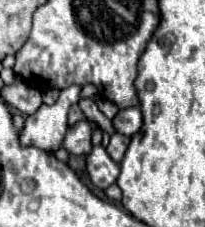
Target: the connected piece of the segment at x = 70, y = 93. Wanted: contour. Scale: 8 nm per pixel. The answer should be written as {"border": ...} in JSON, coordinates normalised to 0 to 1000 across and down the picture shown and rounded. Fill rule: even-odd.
{"border":[[[337,374],[298,401],[278,454],[259,463],[259,498],[210,498],[210,463],[180,498],[141,507],[122,524],[122,568],[102,577],[93,612],[102,639],[171,639],[210,665],[268,665],[327,577],[327,489],[346,463],[366,463],[395,427],[385,374]]]}

